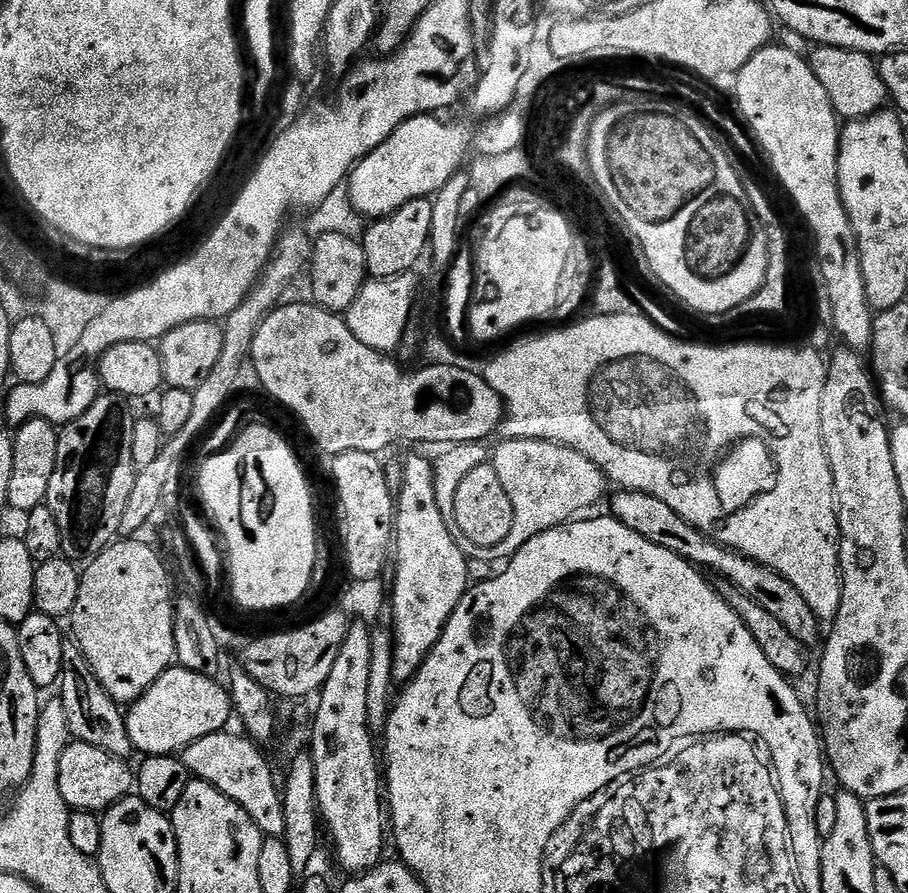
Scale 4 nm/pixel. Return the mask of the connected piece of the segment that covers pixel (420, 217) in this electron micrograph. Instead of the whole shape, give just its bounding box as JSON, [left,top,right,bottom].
[361,197,433,280]

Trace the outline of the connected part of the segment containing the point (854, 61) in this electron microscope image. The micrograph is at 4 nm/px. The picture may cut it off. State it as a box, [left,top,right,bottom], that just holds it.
[807,44,889,121]

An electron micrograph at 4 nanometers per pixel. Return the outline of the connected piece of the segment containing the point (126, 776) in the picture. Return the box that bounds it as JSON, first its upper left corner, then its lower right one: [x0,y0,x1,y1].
[58,740,134,814]

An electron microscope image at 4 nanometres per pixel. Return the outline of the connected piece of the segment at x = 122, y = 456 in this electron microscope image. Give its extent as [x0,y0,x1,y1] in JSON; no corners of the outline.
[46,394,138,560]

